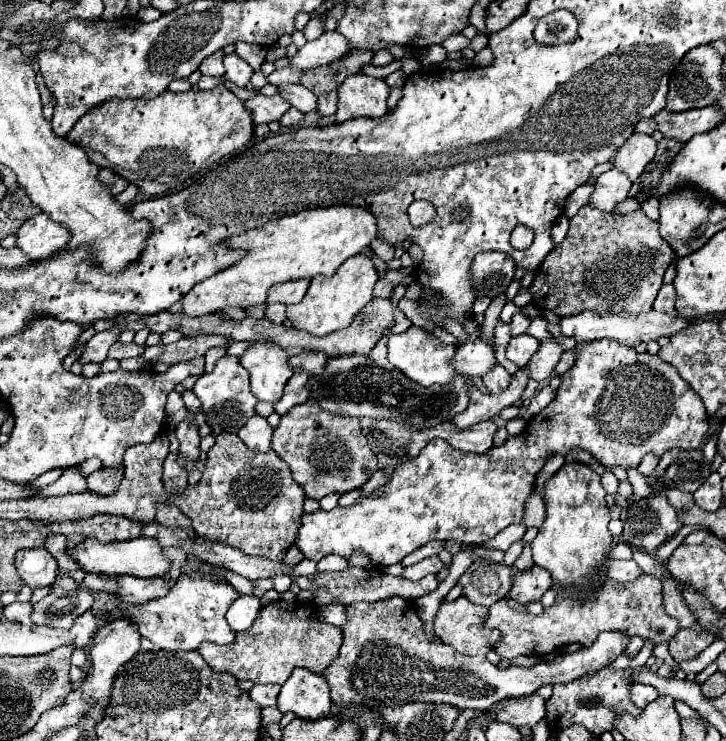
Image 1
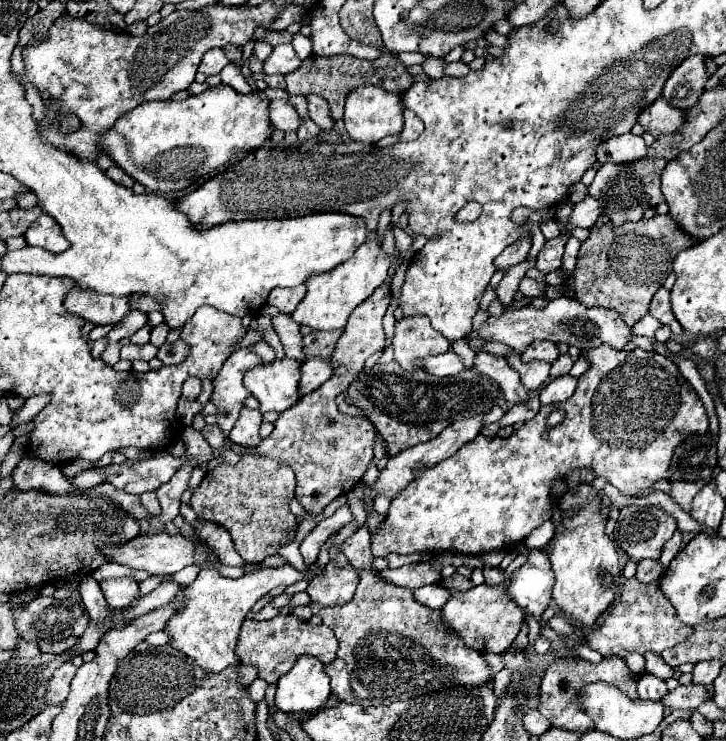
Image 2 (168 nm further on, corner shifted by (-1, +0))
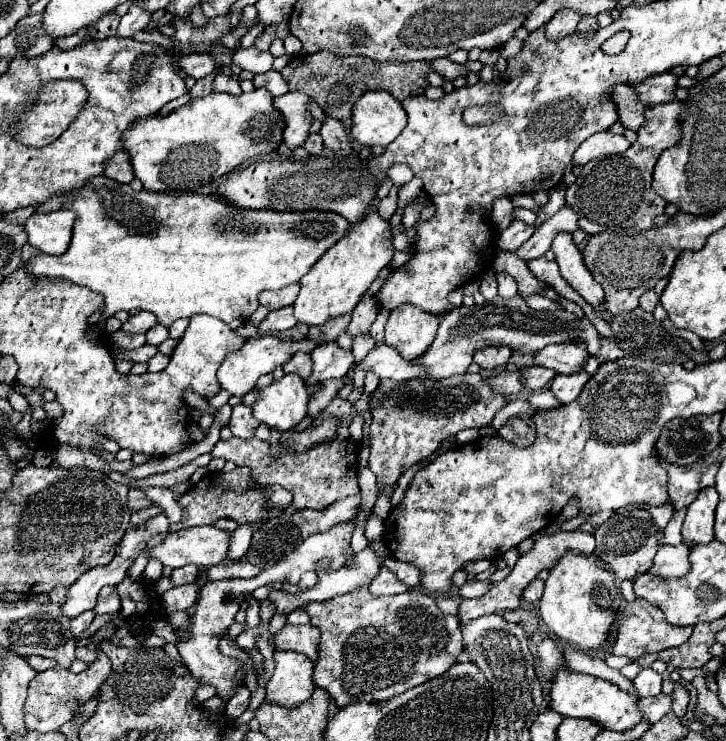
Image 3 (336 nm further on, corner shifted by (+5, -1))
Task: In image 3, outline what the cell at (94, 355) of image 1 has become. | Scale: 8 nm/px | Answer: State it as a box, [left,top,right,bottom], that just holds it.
[122,312,158,334]

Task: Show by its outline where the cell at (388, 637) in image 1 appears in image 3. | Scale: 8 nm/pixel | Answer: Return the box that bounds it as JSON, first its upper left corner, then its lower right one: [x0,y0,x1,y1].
[306,588,462,708]

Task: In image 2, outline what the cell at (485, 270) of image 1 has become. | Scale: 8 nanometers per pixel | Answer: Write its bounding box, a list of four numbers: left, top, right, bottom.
[494,239,530,271]

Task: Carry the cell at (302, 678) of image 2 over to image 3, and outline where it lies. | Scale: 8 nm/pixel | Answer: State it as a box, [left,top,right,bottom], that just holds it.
[266,652,314,708]

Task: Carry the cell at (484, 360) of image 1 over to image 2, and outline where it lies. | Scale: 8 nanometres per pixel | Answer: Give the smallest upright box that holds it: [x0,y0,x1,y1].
[422,351,466,377]

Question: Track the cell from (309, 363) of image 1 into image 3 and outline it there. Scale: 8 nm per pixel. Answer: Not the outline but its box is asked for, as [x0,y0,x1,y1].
[308,314,350,344]

